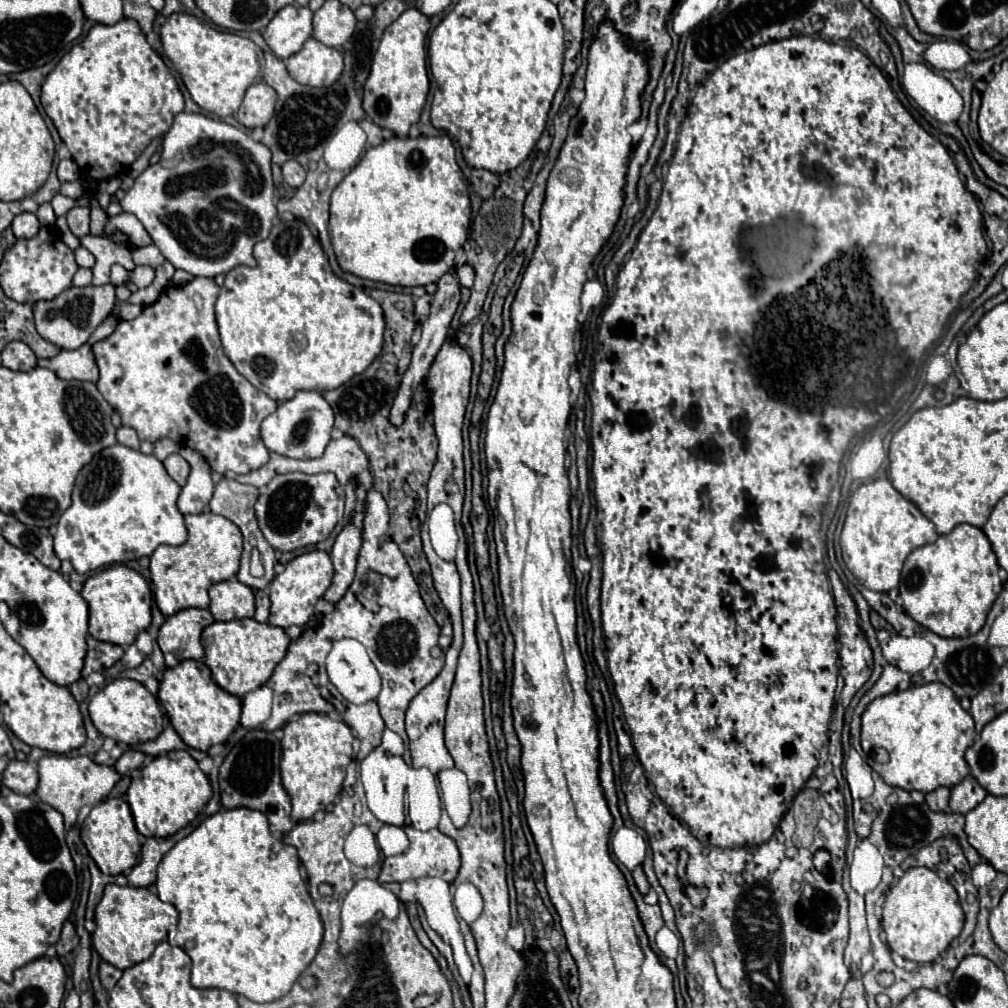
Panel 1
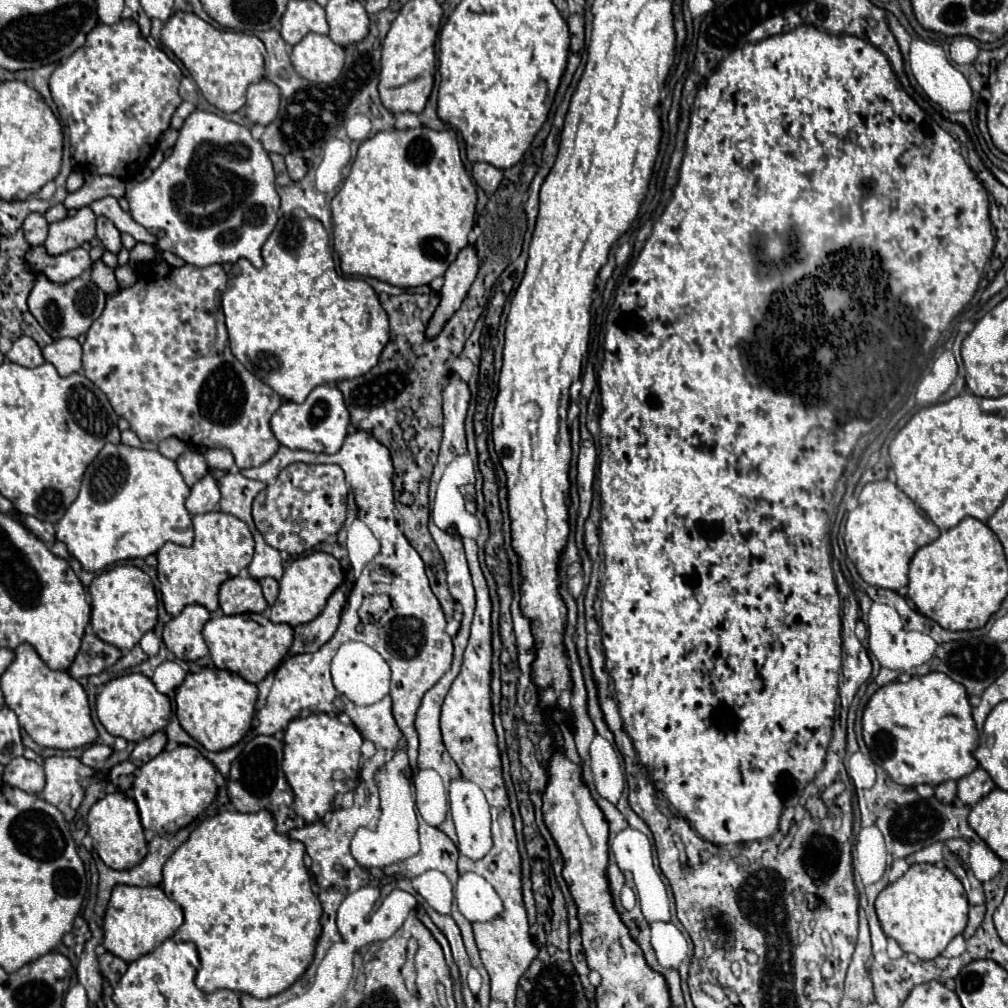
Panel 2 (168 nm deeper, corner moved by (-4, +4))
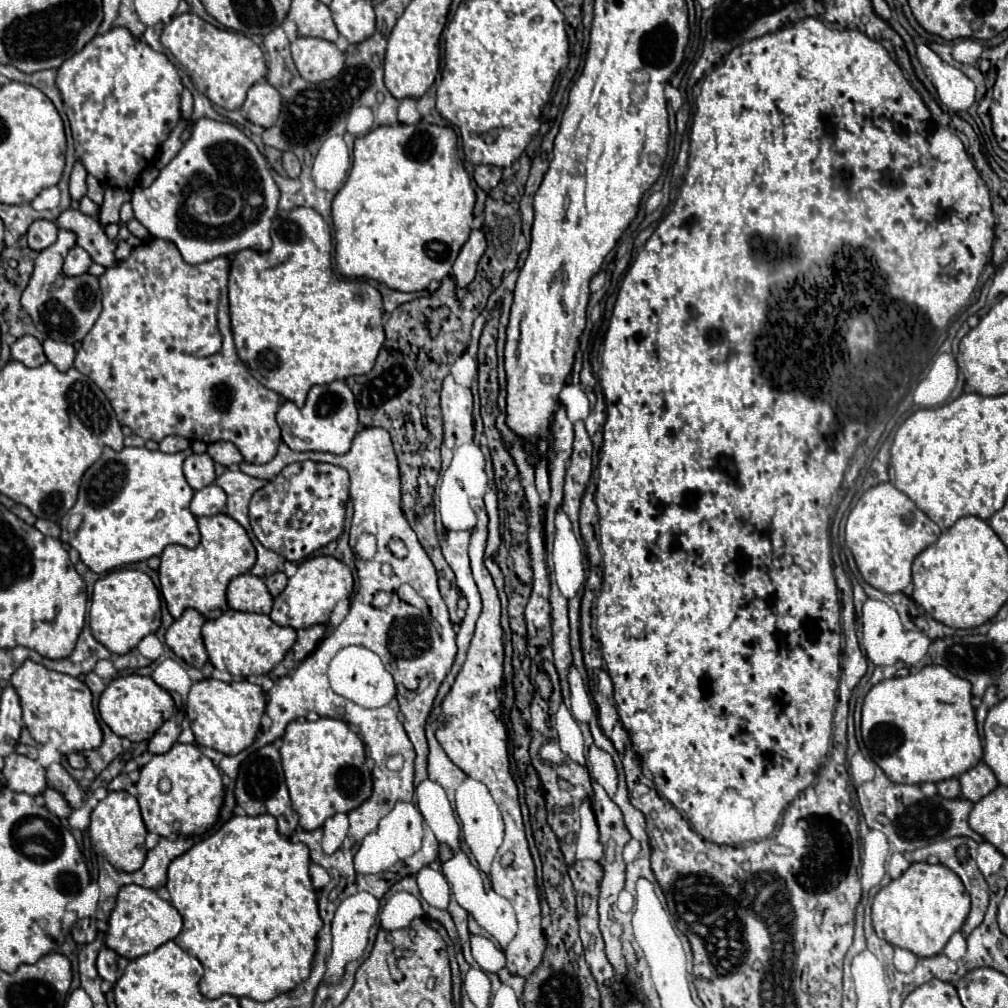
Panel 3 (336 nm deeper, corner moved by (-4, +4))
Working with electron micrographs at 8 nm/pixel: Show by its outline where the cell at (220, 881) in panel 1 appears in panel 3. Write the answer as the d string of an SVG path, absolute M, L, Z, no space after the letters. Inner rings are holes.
M262 814L262 816L234 816L230 818L218 832L214 832L212 836L208 836L206 840L198 842L194 848L190 848L188 852L184 852L182 856L178 856L176 860L172 860L170 868L168 868L168 892L172 896L172 904L174 908L182 914L184 918L184 926L182 932L176 936L176 944L186 950L190 956L198 958L204 966L204 976L200 980L200 992L206 998L220 998L222 994L230 994L236 998L252 998L252 1000L272 1000L284 992L290 992L296 984L304 982L310 976L310 964L316 952L316 934L322 926L322 918L318 914L318 900L316 900L316 892L312 888L310 882L310 874L308 874L308 866L310 866L310 854L308 854L308 846L306 844L294 844L286 838L282 838L278 834L276 828L276 818L270 814Z

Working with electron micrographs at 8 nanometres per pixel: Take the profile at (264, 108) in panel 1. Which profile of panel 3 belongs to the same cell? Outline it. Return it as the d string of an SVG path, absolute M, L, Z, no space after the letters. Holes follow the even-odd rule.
M266 80L254 84L248 90L248 98L242 106L242 110L246 112L246 118L252 124L260 124L264 128L274 126L280 114L280 108L282 108L280 92L274 86L270 86Z

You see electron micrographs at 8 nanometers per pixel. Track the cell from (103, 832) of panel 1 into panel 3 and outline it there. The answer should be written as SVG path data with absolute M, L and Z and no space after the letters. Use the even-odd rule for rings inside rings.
M110 792L108 798L100 800L98 806L92 810L88 834L90 834L90 840L92 840L94 852L102 854L116 870L136 872L144 864L144 858L146 858L146 852L148 852L146 846L144 846L146 828L144 828L142 816L140 816L138 802L132 794Z

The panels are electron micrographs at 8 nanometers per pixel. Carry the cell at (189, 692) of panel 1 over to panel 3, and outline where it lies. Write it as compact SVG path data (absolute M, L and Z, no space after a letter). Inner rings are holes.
M214 678L200 680L192 684L192 690L186 700L186 716L196 736L196 742L206 748L214 748L222 754L238 754L256 740L264 710L266 710L264 690L248 680L232 684Z

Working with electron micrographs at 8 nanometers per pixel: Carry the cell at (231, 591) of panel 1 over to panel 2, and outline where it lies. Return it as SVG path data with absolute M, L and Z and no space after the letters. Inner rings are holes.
M228 578L218 592L220 610L224 614L246 614L246 612L264 612L266 600L262 588L254 578Z

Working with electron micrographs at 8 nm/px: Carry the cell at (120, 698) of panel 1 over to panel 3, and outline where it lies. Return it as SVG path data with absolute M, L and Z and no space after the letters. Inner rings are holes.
M130 674L114 678L106 690L100 696L100 718L110 726L110 730L122 738L128 738L132 742L144 742L154 736L154 732L174 714L176 706L172 696L156 686L156 682L150 676Z

